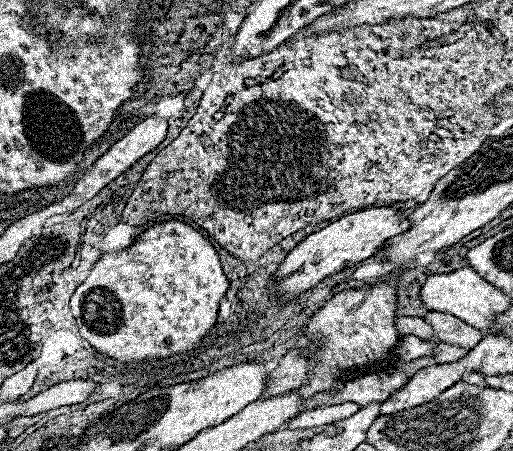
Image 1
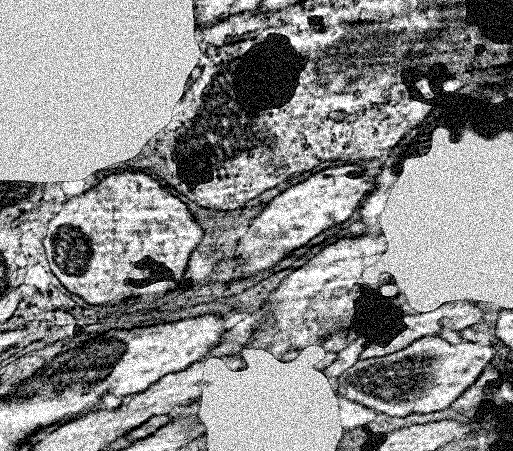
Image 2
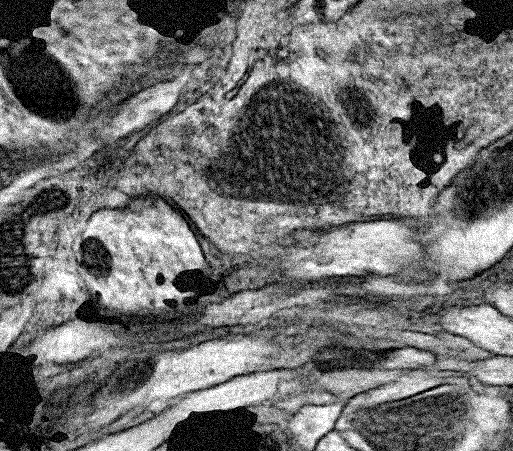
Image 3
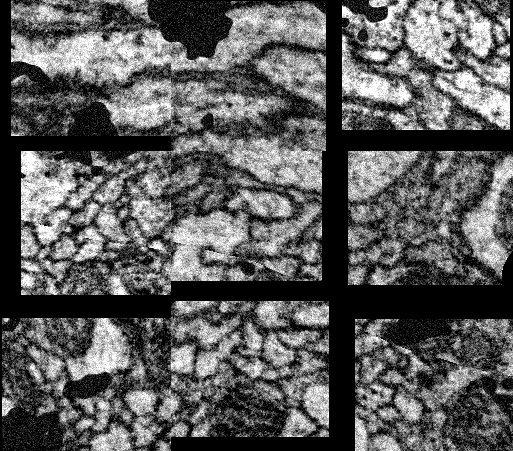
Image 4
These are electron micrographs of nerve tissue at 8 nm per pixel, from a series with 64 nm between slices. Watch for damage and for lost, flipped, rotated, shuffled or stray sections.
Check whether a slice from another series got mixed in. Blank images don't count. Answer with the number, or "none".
4

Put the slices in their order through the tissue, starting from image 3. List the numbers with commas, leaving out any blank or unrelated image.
3, 1, 2

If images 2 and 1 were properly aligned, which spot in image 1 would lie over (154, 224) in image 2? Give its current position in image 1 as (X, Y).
(190, 277)

